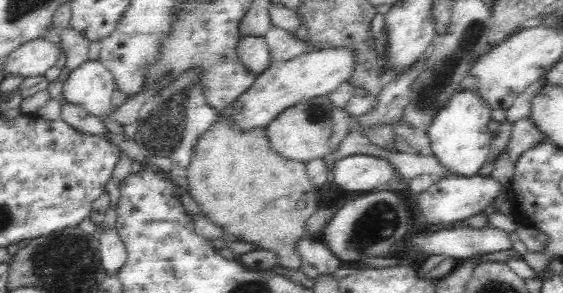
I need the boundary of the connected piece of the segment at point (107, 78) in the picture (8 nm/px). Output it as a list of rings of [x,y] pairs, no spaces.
[[[88,59],[63,83],[63,97],[95,117],[102,117],[110,109],[114,90],[112,73],[98,60]]]

